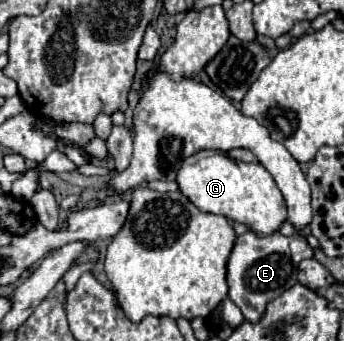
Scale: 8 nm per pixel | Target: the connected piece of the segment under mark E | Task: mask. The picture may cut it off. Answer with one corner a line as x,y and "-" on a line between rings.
251,231
237,235
237,241
231,249
227,261
227,285
229,285
229,299
241,309
243,317
251,323
263,315
263,307
283,291
297,283
297,269
303,259
311,259
313,249
301,233
293,237
283,237
281,233
271,233
259,237

